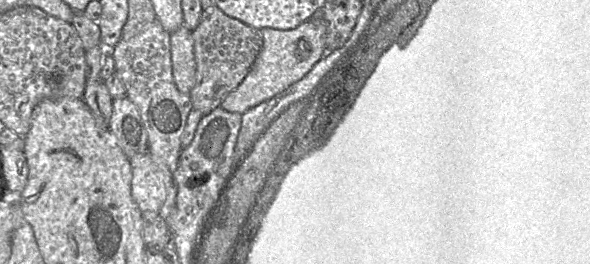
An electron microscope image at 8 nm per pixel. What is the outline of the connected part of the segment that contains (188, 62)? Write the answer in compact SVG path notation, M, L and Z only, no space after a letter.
M185 25L172 33L170 51L175 85L180 92L190 94L196 81L196 61L192 31Z

